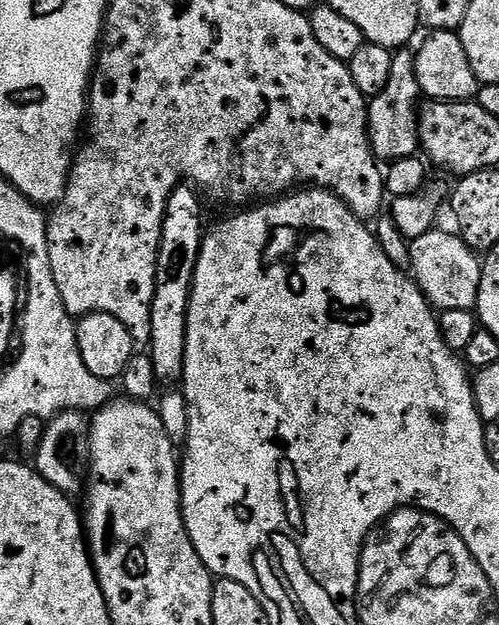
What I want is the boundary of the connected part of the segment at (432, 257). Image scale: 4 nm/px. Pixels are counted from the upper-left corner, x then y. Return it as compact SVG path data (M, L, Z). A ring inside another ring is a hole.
M431 230L409 241L409 271L418 289L435 309L474 310L478 307L478 291L482 277L482 260L479 253L469 248L462 237L450 232Z

